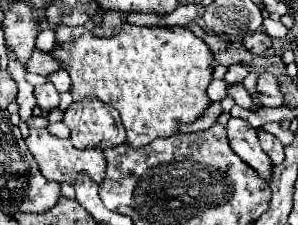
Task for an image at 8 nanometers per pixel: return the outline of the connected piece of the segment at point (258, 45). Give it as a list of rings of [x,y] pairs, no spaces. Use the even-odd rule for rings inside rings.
[[[254,32],[250,36],[244,36],[244,46],[246,50],[250,50],[256,56],[262,56],[270,46],[272,46],[272,38],[266,32]]]

